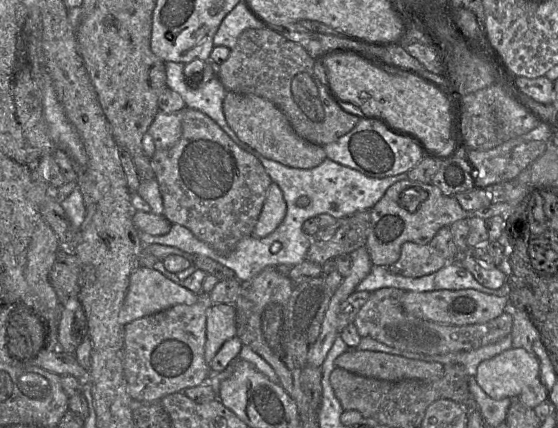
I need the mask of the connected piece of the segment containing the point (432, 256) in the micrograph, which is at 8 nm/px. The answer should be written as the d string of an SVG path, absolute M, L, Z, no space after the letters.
M406 242L399 259L389 267L391 272L406 277L421 277L438 271L448 260L431 244Z

